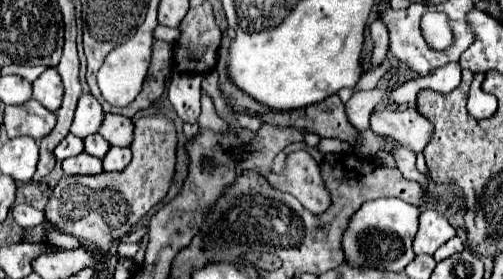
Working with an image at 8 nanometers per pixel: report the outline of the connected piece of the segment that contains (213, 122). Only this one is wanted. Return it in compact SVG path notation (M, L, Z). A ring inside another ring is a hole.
M202 91L202 113L198 117L198 125L212 129L212 131L222 131L226 127L224 121L216 115L212 99L208 99L208 93L204 93L204 91Z

